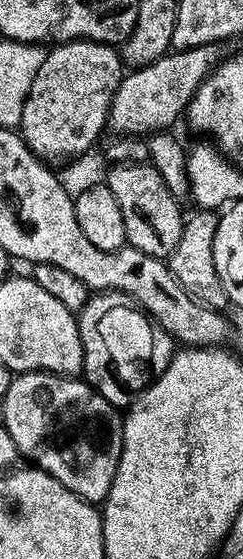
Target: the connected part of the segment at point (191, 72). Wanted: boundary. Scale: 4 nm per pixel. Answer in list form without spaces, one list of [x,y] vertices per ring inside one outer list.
[[[208,43],[190,51],[170,50],[168,55],[159,57],[154,63],[130,70],[124,76],[111,101],[109,121],[110,132],[118,136],[135,135],[149,137],[154,132],[168,132],[177,118],[186,114],[191,97],[199,85],[218,62],[226,58],[226,48],[220,43]]]

